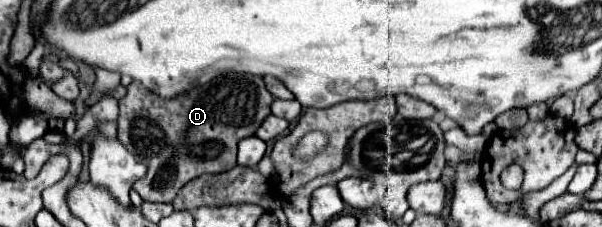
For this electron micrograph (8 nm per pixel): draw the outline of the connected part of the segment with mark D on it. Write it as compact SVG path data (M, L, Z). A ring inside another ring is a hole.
M230 73L216 77L214 81L196 87L176 99L160 99L156 93L148 91L142 83L132 81L124 99L120 99L120 117L118 117L118 139L120 143L146 165L148 173L134 183L134 189L144 201L170 203L182 185L200 177L202 173L222 173L230 171L236 165L236 145L240 139L250 137L270 115L272 95L264 87L262 77L258 75L240 75Z

